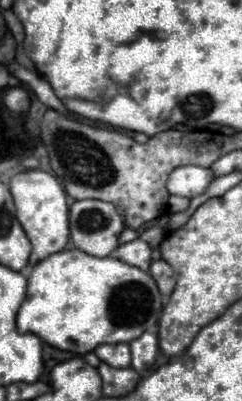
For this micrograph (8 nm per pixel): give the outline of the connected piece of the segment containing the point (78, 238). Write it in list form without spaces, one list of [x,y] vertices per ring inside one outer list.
[[[99,199],[75,201],[69,213],[71,241],[93,257],[109,257],[119,247],[125,221],[113,203]]]

